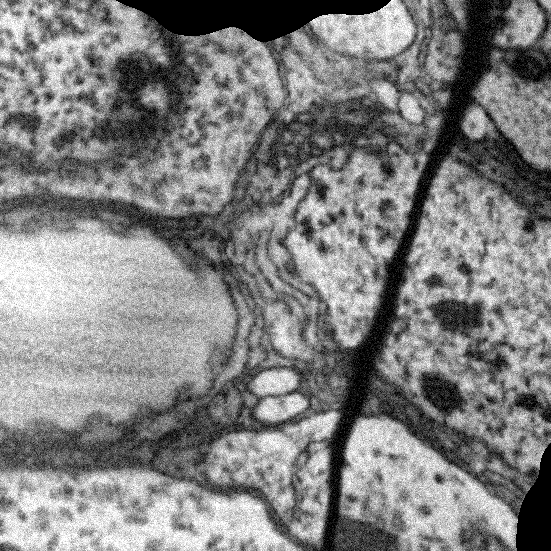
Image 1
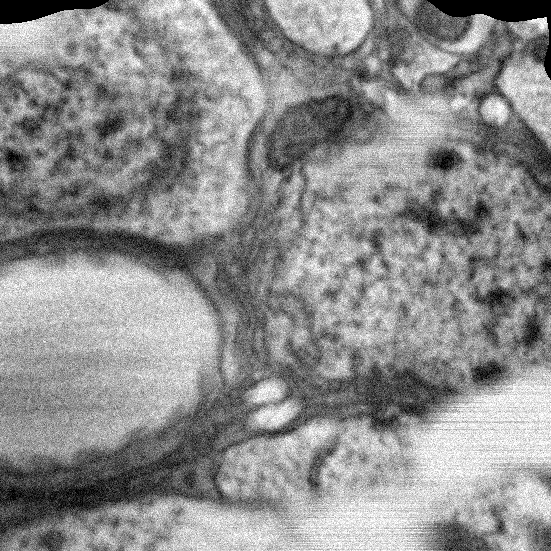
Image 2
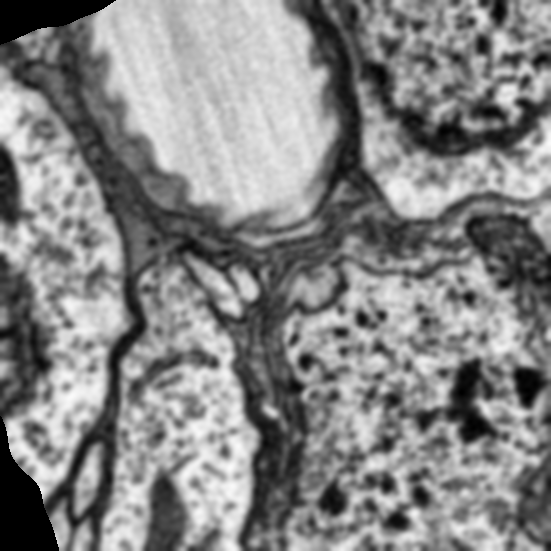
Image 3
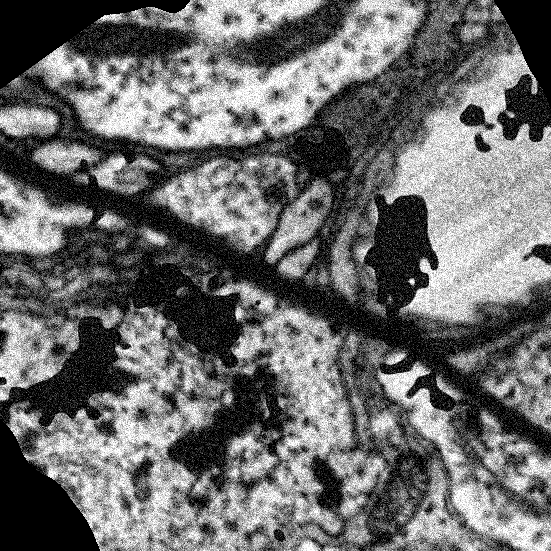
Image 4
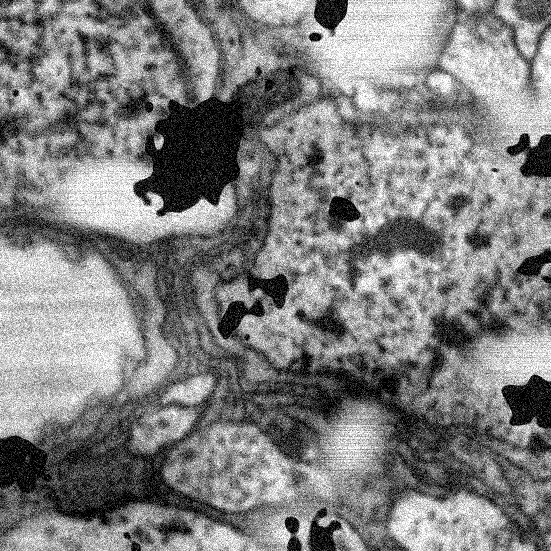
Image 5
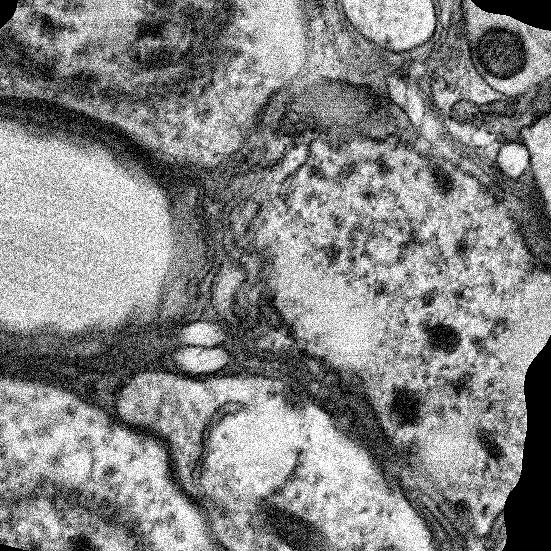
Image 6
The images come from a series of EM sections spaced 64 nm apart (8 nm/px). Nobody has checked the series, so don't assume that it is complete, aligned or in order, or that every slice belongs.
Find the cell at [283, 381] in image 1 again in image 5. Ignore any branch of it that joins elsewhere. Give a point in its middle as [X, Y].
[194, 391]

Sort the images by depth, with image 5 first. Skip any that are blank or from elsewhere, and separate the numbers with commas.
5, 4, 3, 2, 6, 1

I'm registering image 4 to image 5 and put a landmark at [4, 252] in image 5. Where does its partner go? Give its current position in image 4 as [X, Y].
[537, 276]

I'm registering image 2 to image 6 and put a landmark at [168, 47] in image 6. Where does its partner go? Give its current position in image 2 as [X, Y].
[134, 134]

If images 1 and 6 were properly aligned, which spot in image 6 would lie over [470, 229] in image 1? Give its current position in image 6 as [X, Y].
[474, 257]

